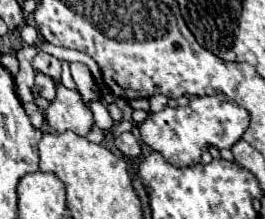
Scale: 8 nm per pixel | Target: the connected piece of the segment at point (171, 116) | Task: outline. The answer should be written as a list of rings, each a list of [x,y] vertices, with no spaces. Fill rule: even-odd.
[[[195,96],[185,108],[165,106],[161,112],[149,112],[147,120],[139,124],[139,136],[149,150],[159,152],[171,166],[189,168],[199,164],[201,154],[211,146],[217,150],[233,148],[249,128],[249,122],[249,112],[225,96]]]

